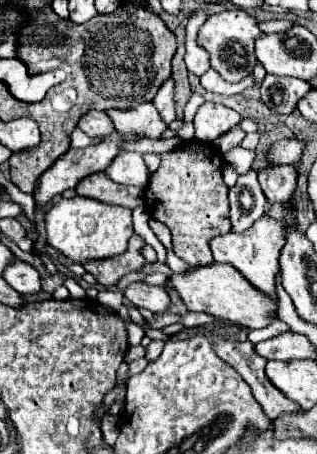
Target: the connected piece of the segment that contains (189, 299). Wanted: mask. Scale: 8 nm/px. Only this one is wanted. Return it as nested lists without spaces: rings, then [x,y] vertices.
[[[215,263],[207,267],[197,267],[189,269],[185,273],[171,273],[167,279],[167,285],[171,285],[179,297],[183,299],[187,311],[203,311],[213,317],[229,319],[235,323],[241,323],[249,329],[259,329],[267,327],[269,319],[267,315],[275,309],[275,301],[263,297],[255,287],[231,265],[225,263]]]

